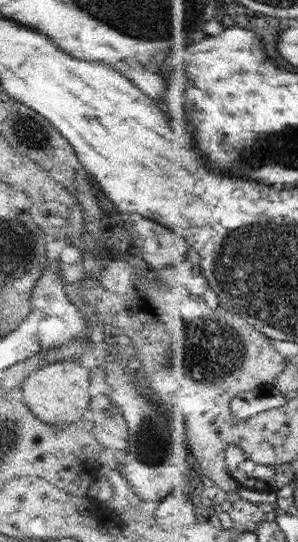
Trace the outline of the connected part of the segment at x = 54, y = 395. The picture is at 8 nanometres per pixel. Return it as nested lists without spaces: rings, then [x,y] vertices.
[[[75,360],[57,361],[32,371],[22,383],[23,402],[49,425],[69,425],[79,422],[89,407],[90,370]]]

